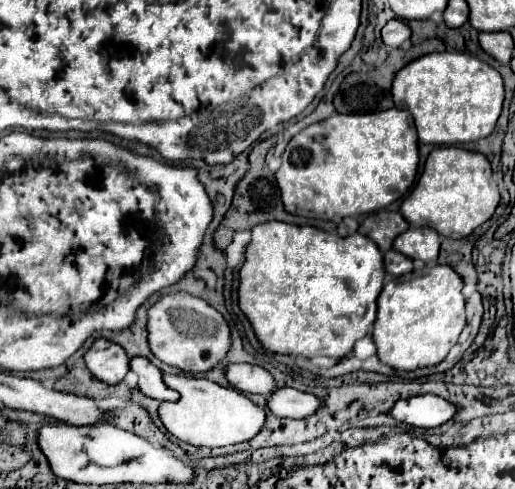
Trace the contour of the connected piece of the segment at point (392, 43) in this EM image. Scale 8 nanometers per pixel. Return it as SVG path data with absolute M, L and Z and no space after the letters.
M393 19L383 27L381 37L383 37L383 43L387 47L401 47L403 41L407 41L411 37L411 29L409 29L407 23L403 23L399 19Z

